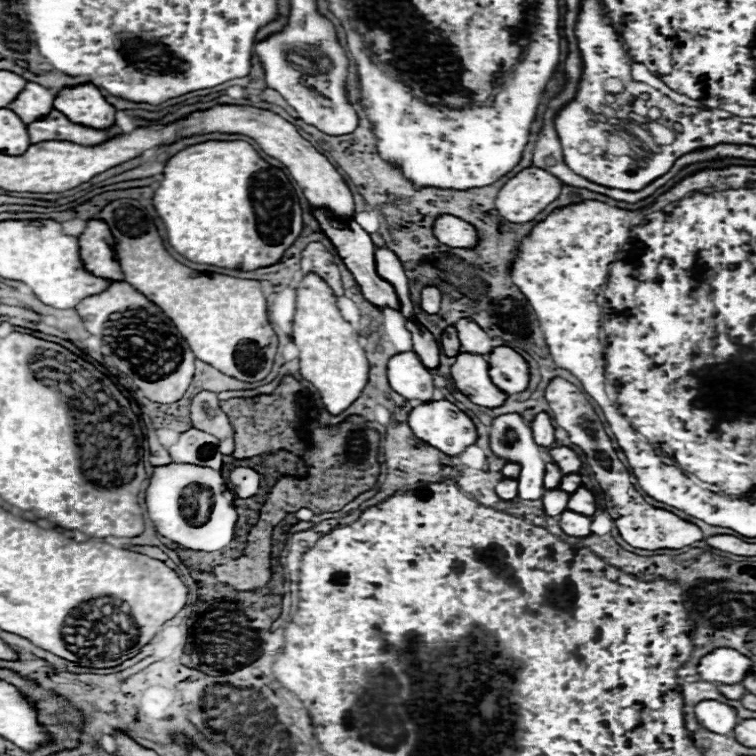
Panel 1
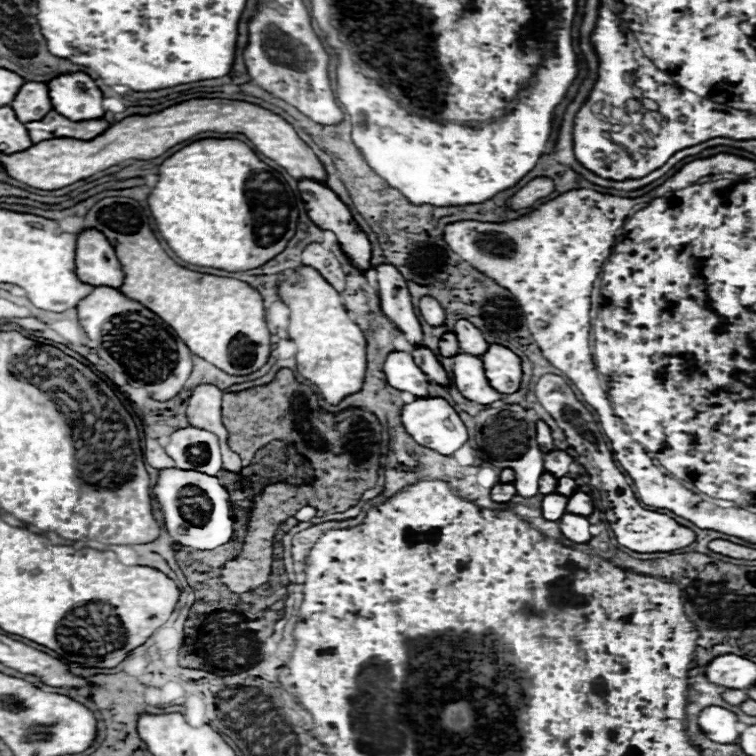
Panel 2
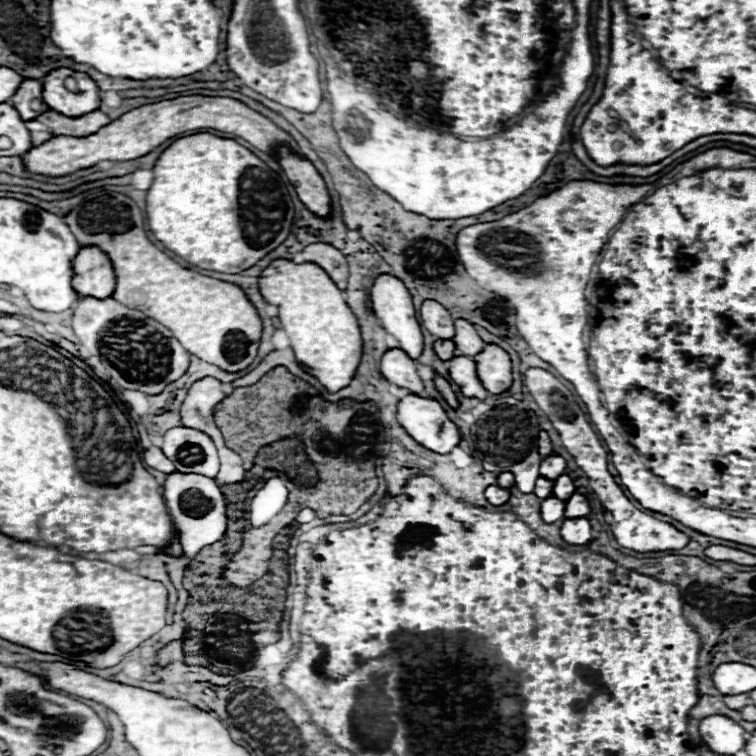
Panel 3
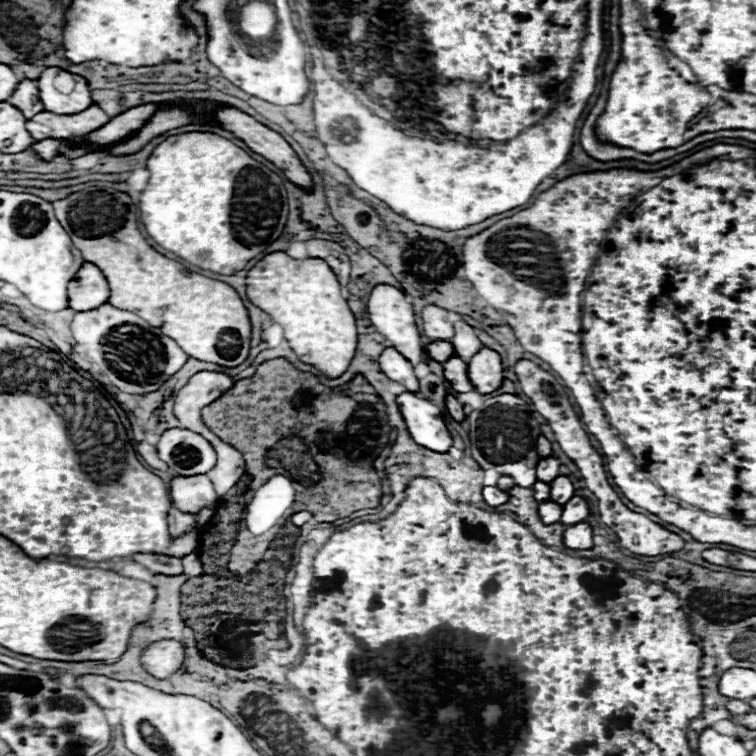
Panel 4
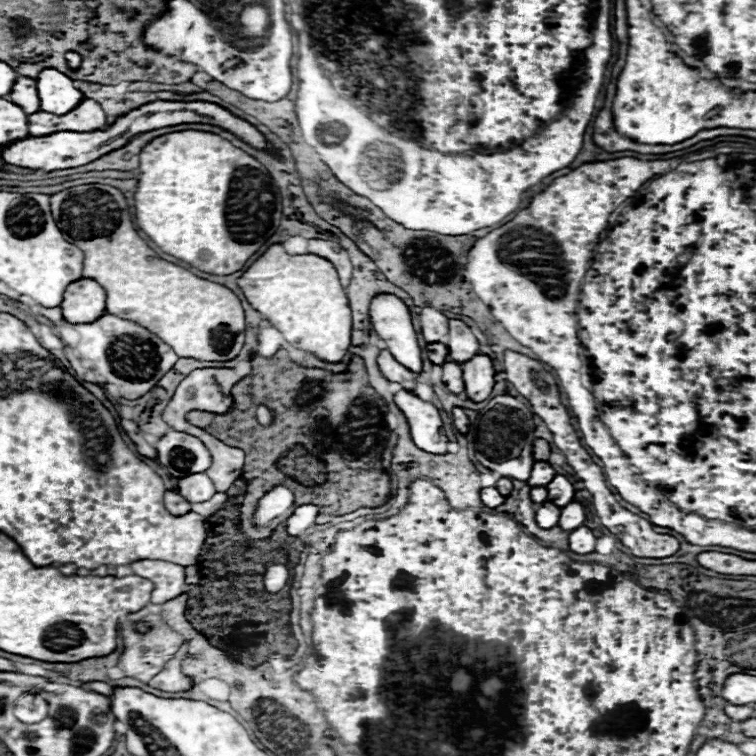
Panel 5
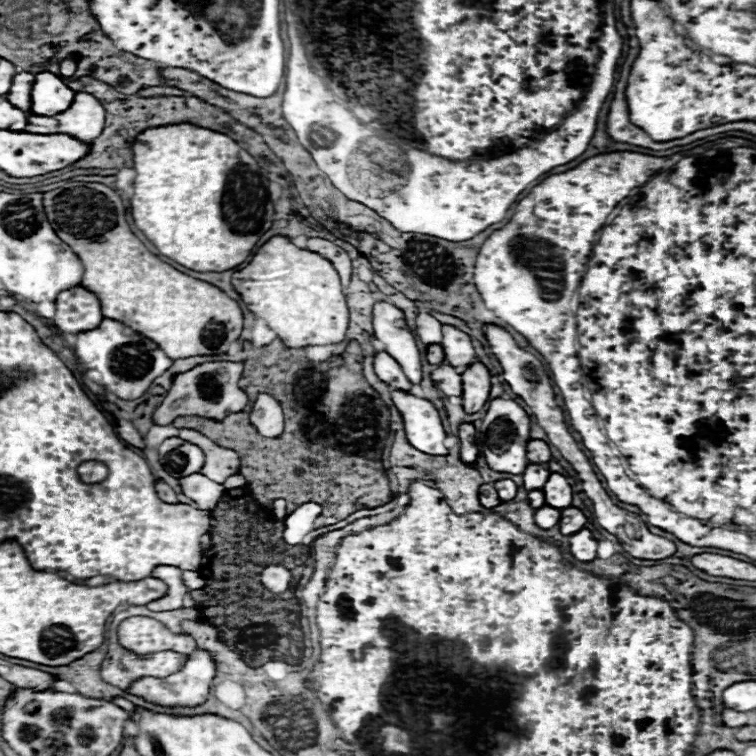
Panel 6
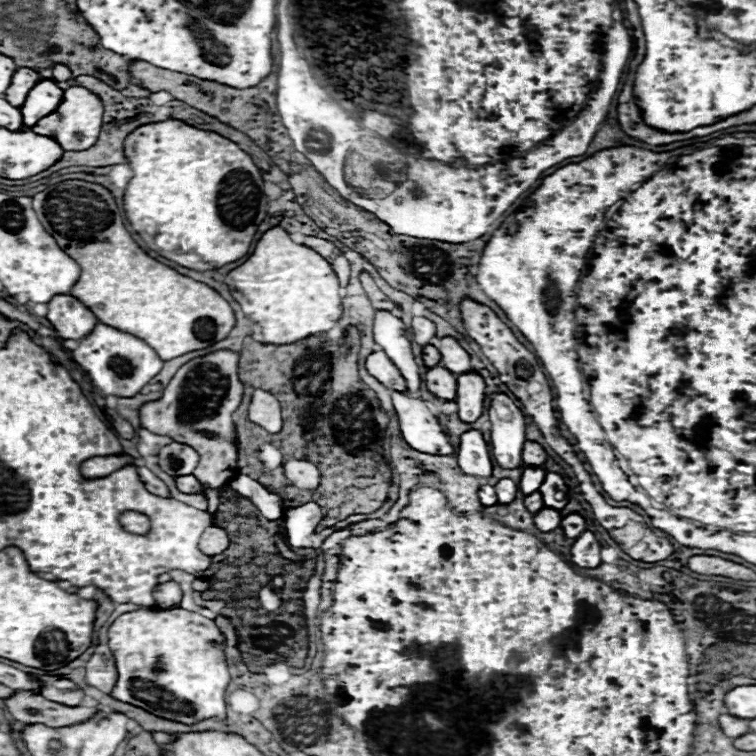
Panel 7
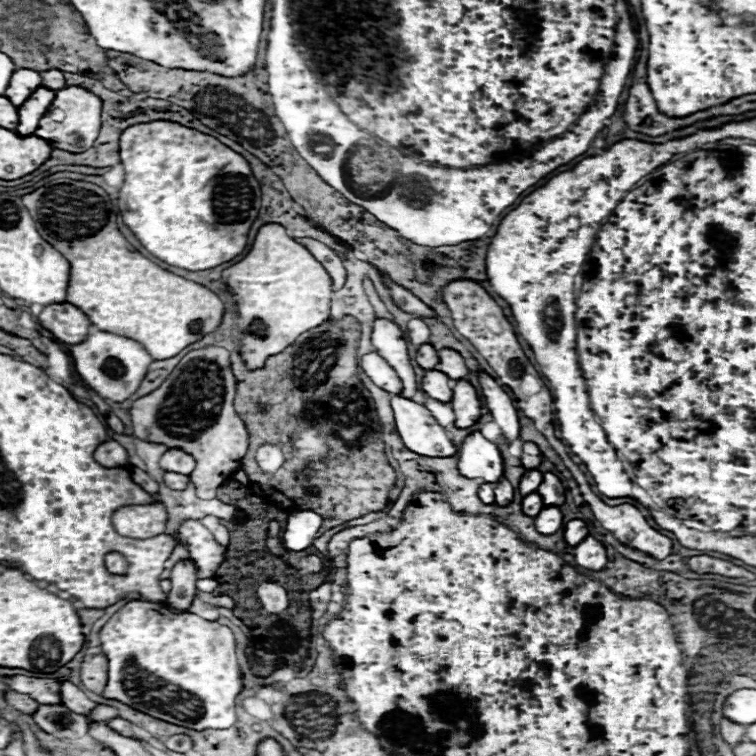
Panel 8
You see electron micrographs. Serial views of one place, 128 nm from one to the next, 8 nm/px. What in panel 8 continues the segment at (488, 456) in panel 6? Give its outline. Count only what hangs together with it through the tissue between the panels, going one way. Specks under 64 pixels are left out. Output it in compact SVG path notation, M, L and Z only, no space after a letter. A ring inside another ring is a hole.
M480 374L480 384L486 398L486 406L494 422L502 428L502 436L510 444L516 442L520 438L520 422L518 422L518 410L514 408L512 398L488 374Z

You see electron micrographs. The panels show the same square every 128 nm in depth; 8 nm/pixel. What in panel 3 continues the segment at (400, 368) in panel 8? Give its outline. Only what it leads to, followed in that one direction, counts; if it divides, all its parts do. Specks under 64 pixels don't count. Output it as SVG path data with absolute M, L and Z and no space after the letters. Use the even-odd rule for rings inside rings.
M394 274L378 276L378 280L374 280L374 284L370 288L370 300L372 300L374 314L378 316L382 328L400 342L400 348L410 358L416 360L422 354L422 328L416 320L416 310L412 306L412 296L406 290L406 286L402 284L402 280L398 280Z

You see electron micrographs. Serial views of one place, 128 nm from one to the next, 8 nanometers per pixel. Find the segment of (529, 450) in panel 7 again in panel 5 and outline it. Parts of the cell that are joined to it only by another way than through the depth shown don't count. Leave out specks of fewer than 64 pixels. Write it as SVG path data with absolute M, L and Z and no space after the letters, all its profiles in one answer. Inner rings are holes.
M542 438L534 440L534 460L544 460L546 462L548 456L550 456L550 444Z

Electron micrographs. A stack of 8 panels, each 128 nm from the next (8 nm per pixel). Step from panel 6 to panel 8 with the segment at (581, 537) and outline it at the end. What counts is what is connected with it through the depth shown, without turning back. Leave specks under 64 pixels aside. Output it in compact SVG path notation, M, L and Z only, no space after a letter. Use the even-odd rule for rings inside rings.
M588 536L586 540L582 540L582 544L578 544L574 548L574 558L576 558L578 566L594 570L594 572L606 568L606 564L608 564L606 548L594 536Z

